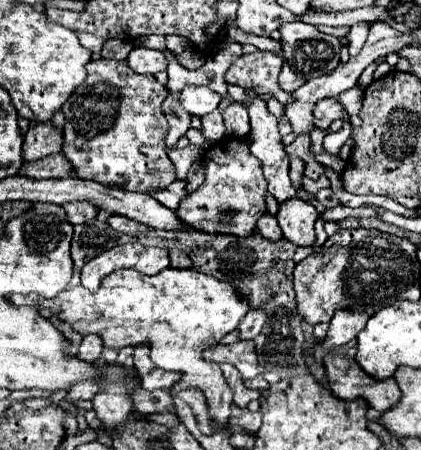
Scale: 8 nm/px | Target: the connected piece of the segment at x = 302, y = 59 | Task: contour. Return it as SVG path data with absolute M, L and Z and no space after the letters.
M289 22L279 28L281 46L287 64L301 78L311 80L329 74L339 66L341 42L339 38L321 34L315 26L303 22Z

